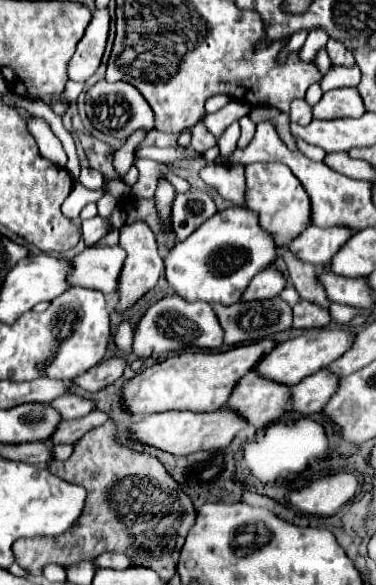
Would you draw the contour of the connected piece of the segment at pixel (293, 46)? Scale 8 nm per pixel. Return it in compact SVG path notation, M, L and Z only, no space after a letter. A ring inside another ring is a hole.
M299 31L299 33L293 33L293 37L291 37L289 45L287 45L287 47L285 47L285 51L281 53L281 59L285 59L285 57L287 57L291 51L299 51L299 49L303 47L305 39L307 39L307 33L303 33L303 31Z

